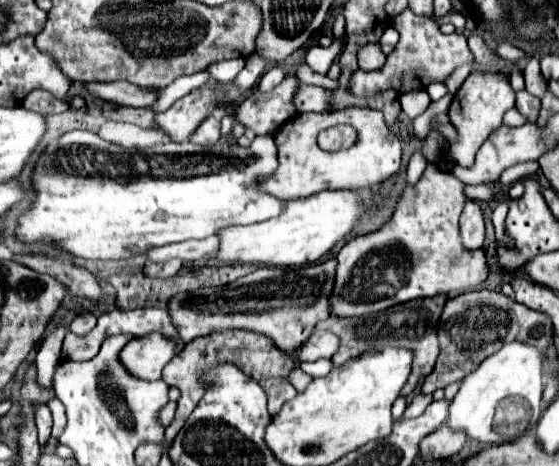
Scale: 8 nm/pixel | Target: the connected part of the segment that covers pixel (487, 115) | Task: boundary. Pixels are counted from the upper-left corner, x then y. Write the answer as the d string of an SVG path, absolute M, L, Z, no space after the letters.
M473 71L459 91L455 93L451 107L449 107L449 121L457 131L457 139L441 149L441 157L453 161L461 167L471 167L475 163L475 153L485 141L485 137L501 125L501 119L507 109L515 103L515 91L511 89L507 77L495 71Z

